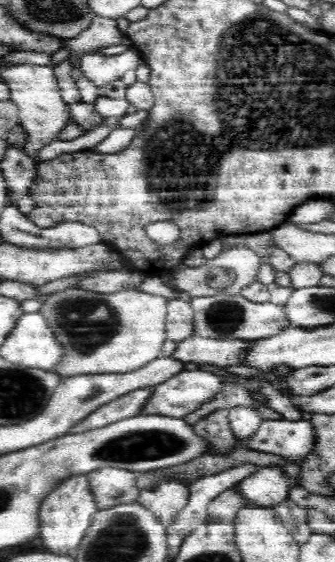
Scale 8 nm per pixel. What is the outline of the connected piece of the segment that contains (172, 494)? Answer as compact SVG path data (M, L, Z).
M164 481L150 488L142 489L137 499L167 527L187 506L189 487L176 481Z

